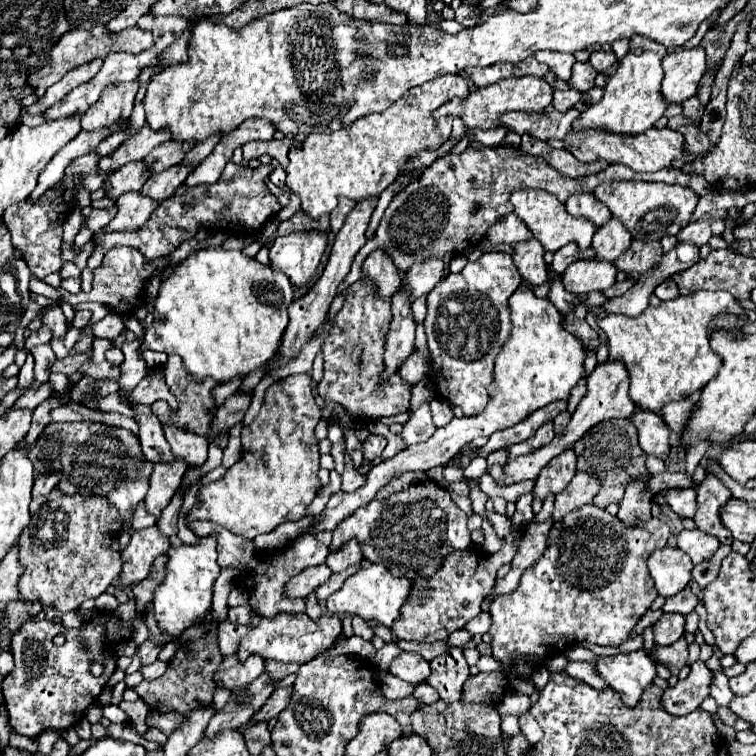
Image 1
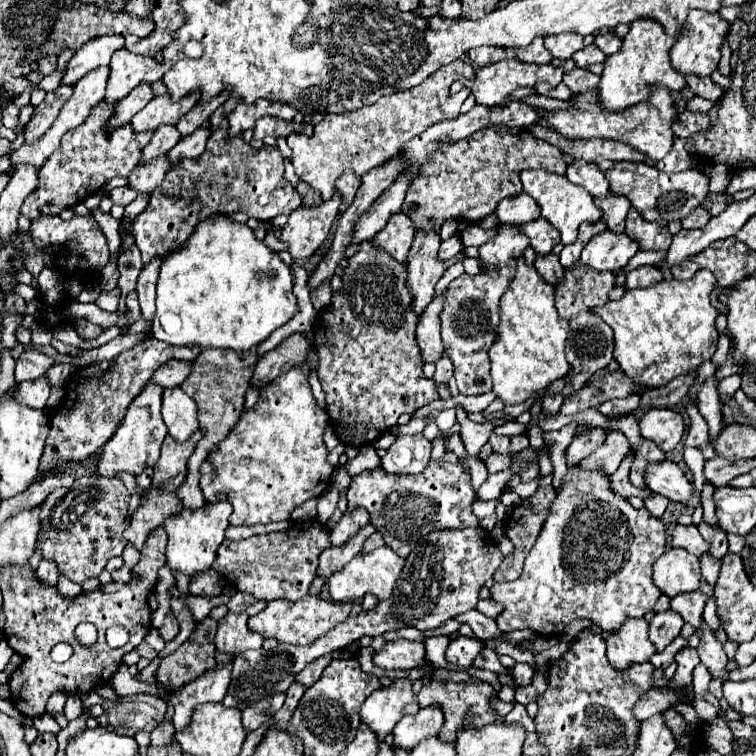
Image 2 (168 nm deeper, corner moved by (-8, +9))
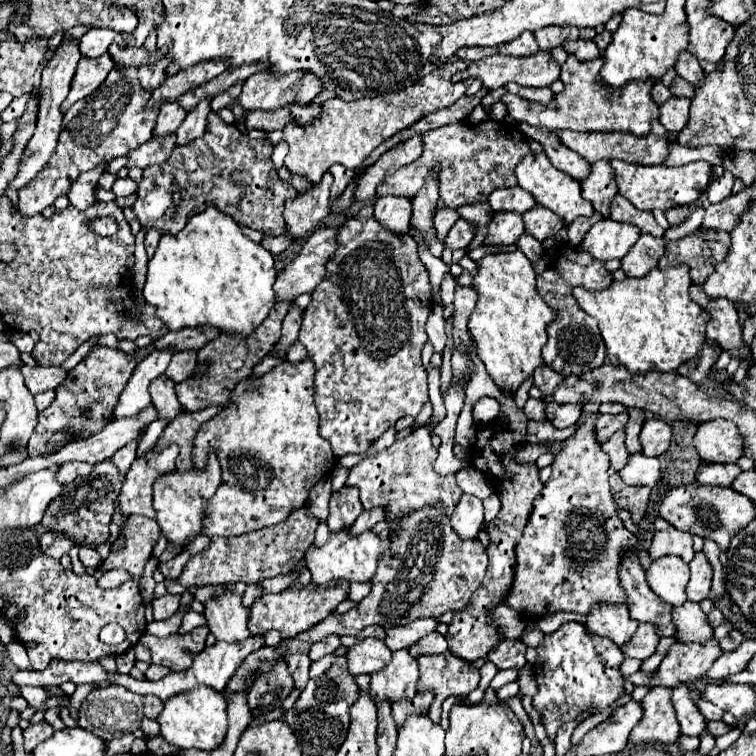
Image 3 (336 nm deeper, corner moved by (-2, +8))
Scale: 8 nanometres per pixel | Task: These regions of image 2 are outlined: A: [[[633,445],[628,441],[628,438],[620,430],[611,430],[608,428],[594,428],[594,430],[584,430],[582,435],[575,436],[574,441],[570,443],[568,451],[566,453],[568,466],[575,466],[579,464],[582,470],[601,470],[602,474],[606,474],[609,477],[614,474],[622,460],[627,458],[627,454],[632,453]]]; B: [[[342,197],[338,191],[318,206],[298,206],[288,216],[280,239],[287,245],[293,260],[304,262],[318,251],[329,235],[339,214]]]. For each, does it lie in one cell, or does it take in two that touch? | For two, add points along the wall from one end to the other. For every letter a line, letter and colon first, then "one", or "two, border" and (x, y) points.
A: two, border (609, 432), (605, 435), (605, 439), (578, 463)
B: one

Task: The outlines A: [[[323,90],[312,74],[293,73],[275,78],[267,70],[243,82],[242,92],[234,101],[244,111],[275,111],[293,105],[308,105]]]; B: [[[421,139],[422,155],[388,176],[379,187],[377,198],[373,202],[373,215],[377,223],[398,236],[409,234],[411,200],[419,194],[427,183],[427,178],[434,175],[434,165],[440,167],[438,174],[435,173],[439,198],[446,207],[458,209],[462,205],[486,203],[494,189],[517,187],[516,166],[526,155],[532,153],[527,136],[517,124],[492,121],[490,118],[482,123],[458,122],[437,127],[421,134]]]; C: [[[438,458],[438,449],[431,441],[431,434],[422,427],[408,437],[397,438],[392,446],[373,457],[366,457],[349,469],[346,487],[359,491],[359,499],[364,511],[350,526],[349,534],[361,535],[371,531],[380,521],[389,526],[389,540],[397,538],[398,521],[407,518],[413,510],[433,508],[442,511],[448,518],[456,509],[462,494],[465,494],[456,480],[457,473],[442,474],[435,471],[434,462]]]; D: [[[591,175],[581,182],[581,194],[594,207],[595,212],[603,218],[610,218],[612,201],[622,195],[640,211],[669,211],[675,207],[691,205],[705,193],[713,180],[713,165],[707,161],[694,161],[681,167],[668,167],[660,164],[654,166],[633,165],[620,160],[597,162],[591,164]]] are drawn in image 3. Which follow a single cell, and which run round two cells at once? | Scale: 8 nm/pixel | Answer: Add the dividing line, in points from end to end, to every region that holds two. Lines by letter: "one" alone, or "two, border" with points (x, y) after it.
A: one
B: two, border (377, 196), (395, 195), (410, 200)
C: two, border (364, 510), (379, 506), (384, 511), (385, 520)
D: two, border (609, 162), (612, 178), (619, 194)

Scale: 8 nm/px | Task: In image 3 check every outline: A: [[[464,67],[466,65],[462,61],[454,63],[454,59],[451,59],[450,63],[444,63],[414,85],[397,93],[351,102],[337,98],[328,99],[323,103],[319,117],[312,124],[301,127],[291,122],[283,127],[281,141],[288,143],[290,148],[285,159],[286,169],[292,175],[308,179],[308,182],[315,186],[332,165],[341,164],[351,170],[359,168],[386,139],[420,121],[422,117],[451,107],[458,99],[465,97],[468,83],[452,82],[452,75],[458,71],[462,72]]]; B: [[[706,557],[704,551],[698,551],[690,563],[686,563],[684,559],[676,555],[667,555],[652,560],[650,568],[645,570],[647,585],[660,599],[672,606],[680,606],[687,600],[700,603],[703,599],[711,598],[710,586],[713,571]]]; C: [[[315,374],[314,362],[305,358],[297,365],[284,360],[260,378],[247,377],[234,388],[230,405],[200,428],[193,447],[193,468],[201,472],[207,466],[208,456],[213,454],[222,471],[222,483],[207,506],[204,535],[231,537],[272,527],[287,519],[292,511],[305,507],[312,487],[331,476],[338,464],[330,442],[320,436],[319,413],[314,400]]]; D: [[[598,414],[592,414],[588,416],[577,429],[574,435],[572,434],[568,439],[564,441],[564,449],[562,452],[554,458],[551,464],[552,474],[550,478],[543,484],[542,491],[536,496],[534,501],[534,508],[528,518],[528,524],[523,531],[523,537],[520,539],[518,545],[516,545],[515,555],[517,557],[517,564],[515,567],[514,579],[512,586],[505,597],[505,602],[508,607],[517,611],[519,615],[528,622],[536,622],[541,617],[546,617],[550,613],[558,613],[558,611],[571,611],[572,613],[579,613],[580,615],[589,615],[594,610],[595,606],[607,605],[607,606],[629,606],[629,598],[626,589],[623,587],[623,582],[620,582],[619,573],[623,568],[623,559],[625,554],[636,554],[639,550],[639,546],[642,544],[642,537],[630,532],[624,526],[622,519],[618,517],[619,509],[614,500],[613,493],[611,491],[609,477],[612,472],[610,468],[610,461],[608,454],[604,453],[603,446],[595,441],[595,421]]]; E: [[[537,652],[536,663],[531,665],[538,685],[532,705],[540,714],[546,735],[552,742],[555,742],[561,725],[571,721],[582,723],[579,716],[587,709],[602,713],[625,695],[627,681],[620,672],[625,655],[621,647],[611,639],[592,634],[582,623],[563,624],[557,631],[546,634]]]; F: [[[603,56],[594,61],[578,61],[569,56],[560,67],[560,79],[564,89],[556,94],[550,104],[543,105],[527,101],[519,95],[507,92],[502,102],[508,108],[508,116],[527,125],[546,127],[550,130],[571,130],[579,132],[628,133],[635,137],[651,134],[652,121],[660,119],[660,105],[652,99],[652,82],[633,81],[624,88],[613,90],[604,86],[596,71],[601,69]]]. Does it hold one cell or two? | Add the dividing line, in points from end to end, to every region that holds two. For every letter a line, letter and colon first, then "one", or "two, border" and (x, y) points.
A: one
B: two, border (689, 563), (690, 575), (685, 586), (687, 599)
C: one
D: one
E: one
F: one

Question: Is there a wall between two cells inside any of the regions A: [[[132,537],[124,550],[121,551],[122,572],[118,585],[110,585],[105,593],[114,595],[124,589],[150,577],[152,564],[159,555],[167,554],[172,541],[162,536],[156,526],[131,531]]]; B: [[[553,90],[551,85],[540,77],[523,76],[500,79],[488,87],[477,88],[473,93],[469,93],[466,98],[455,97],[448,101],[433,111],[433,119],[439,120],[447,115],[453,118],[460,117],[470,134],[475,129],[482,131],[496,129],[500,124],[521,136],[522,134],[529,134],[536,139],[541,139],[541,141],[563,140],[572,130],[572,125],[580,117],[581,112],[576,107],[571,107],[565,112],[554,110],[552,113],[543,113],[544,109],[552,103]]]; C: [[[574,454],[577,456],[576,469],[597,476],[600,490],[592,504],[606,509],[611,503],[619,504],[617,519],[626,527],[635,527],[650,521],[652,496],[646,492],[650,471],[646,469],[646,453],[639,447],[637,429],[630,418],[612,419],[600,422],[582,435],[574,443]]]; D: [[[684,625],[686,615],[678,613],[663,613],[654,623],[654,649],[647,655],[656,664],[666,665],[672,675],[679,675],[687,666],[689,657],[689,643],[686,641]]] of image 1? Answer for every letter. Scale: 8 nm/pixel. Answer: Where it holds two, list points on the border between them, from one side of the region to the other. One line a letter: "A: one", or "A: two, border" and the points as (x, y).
A: one
B: two, border (542, 112), (509, 111), (498, 120), (499, 123)
C: two, border (647, 479), (641, 477), (630, 482), (625, 487), (619, 504)
D: two, border (682, 636), (673, 643), (666, 645), (655, 644)

